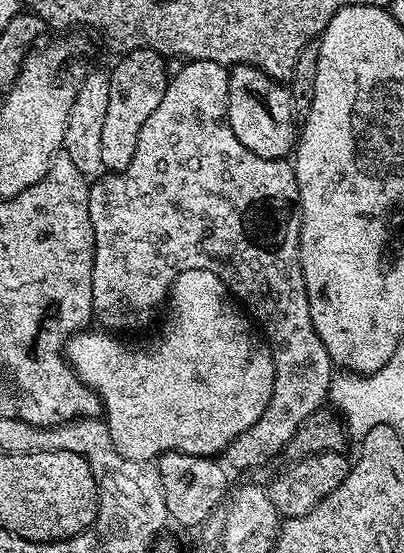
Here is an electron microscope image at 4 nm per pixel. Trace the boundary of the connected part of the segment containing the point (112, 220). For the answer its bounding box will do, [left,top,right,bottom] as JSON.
[88,61,334,470]

